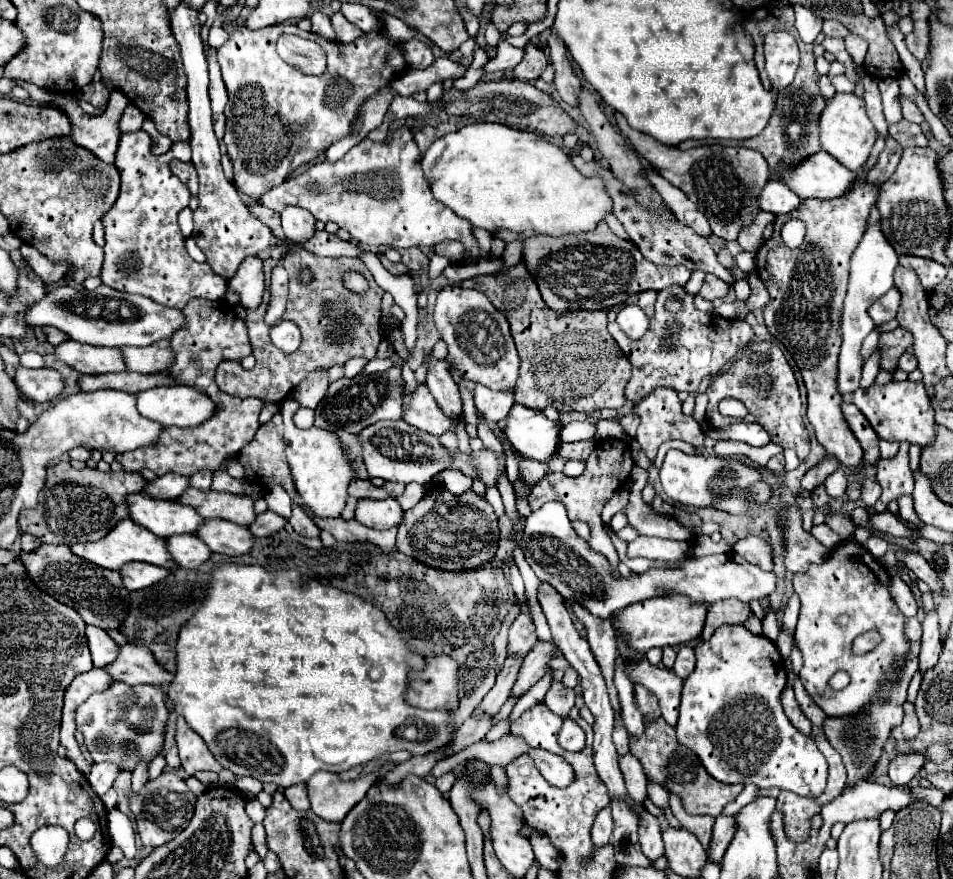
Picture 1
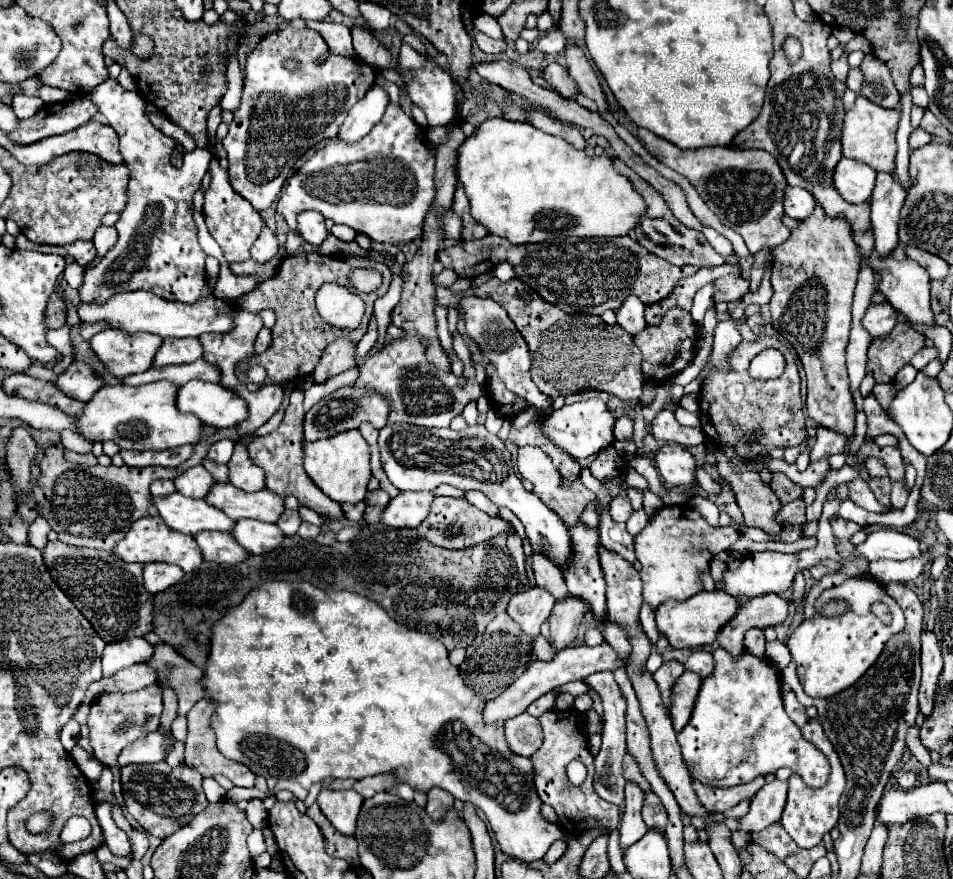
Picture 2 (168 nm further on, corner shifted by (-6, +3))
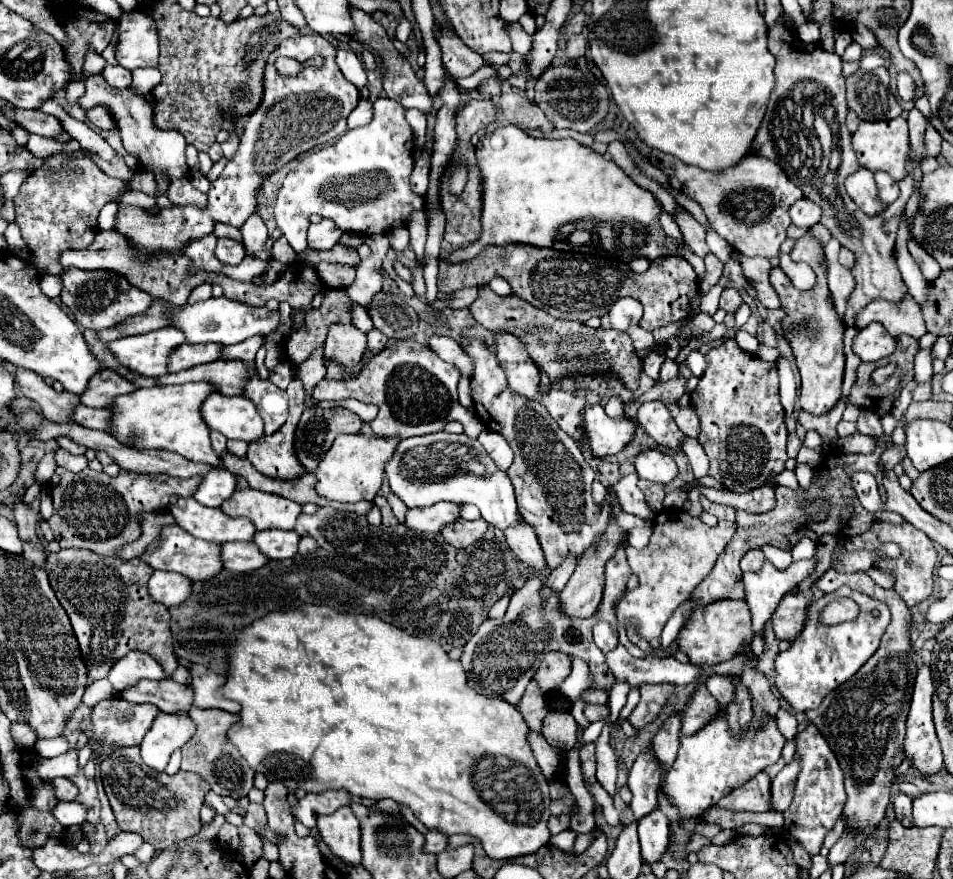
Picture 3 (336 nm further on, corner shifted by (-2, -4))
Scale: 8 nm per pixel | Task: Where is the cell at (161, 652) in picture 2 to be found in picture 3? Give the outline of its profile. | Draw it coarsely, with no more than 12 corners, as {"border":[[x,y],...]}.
{"border":[[192,665],[194,705],[238,713],[240,703],[224,699],[226,675]]}

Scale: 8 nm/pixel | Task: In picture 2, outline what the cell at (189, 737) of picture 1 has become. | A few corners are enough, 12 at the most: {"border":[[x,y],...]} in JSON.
{"border":[[200,700],[188,712],[186,766],[204,778],[224,774],[252,788],[254,774],[216,748],[214,706]]}

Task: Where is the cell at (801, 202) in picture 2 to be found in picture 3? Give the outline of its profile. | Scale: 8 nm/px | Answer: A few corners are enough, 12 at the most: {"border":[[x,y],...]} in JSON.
{"border":[[800,199],[790,207],[794,225],[810,229],[820,221],[822,209]]}

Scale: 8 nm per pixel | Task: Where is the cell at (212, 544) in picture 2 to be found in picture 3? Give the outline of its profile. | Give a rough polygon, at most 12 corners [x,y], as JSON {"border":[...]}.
{"border":[[252,541],[224,543],[224,567],[250,573],[264,567],[264,557]]}

